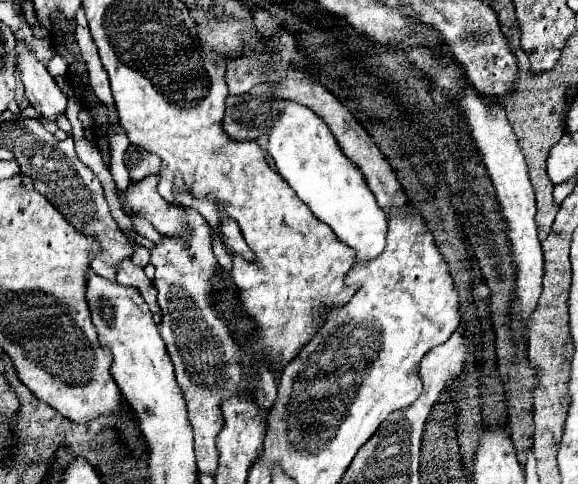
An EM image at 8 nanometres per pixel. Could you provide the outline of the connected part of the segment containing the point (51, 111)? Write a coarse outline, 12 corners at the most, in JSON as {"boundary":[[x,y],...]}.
{"boundary":[[16,39],[16,67],[38,115],[66,111],[58,89],[32,47]]}

